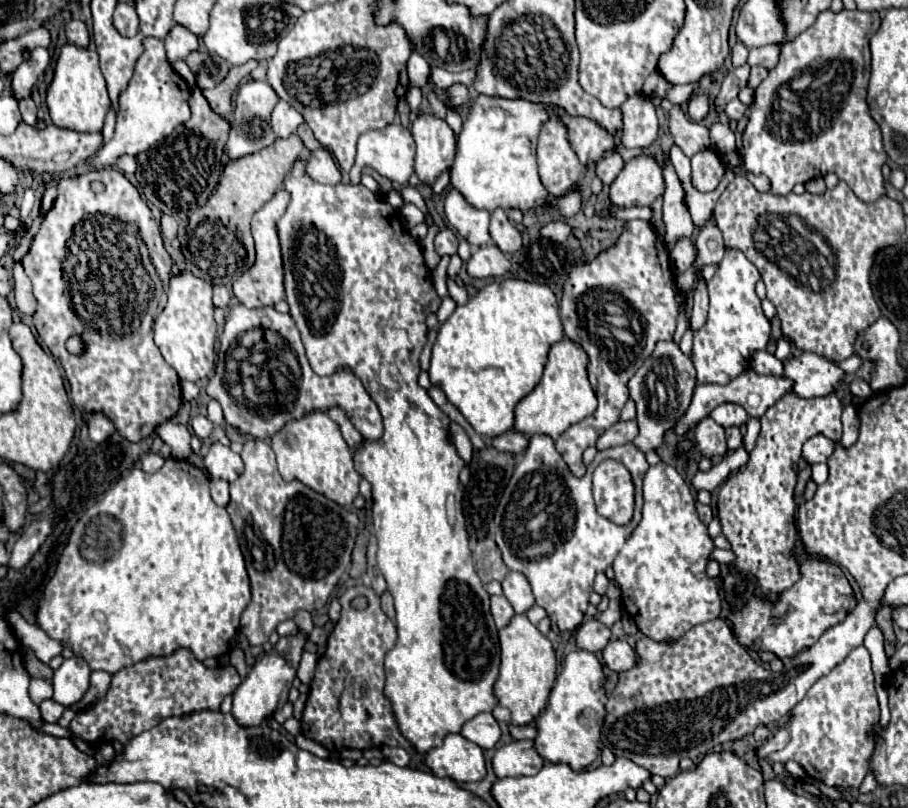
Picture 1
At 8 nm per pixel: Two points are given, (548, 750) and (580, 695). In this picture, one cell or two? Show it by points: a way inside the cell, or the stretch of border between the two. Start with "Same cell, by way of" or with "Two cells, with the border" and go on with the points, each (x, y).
Same cell, by way of (560, 731)

